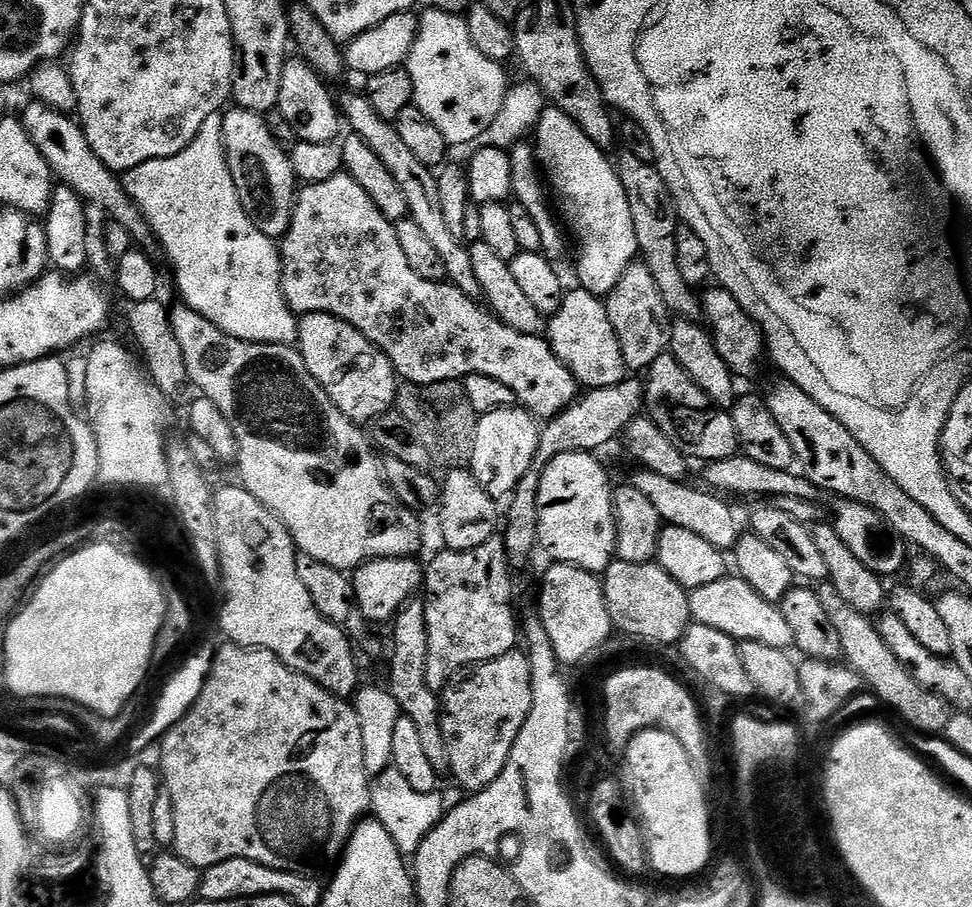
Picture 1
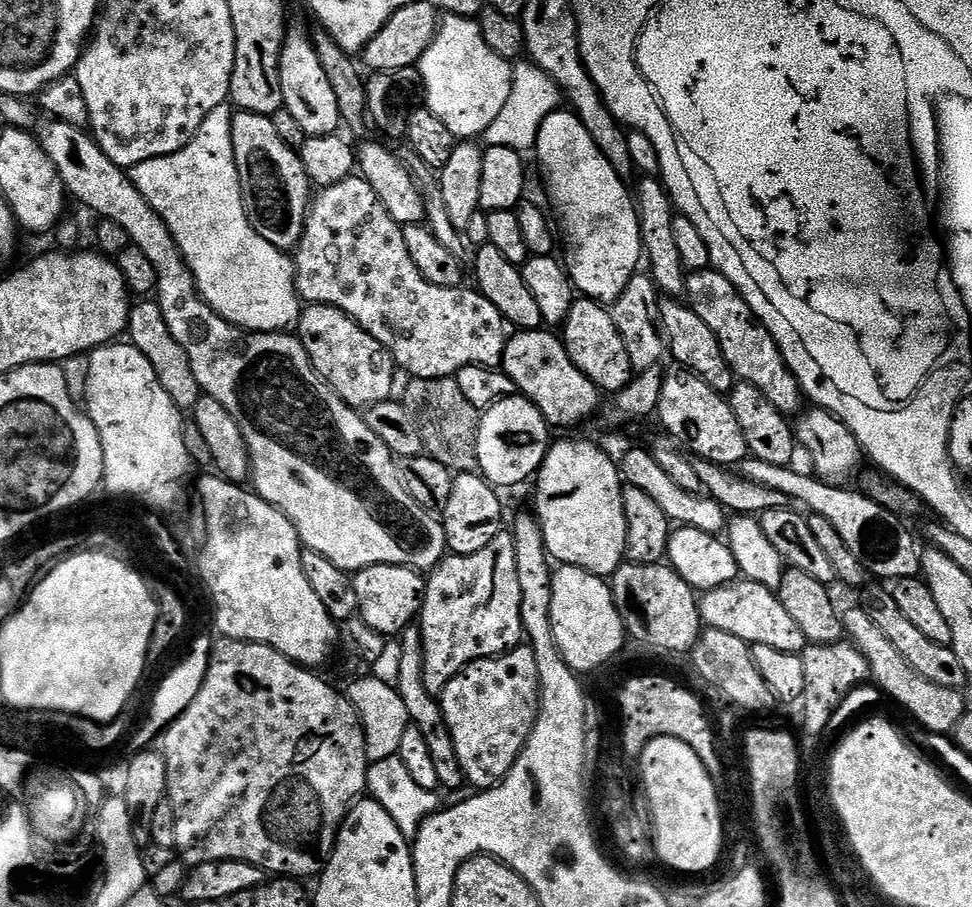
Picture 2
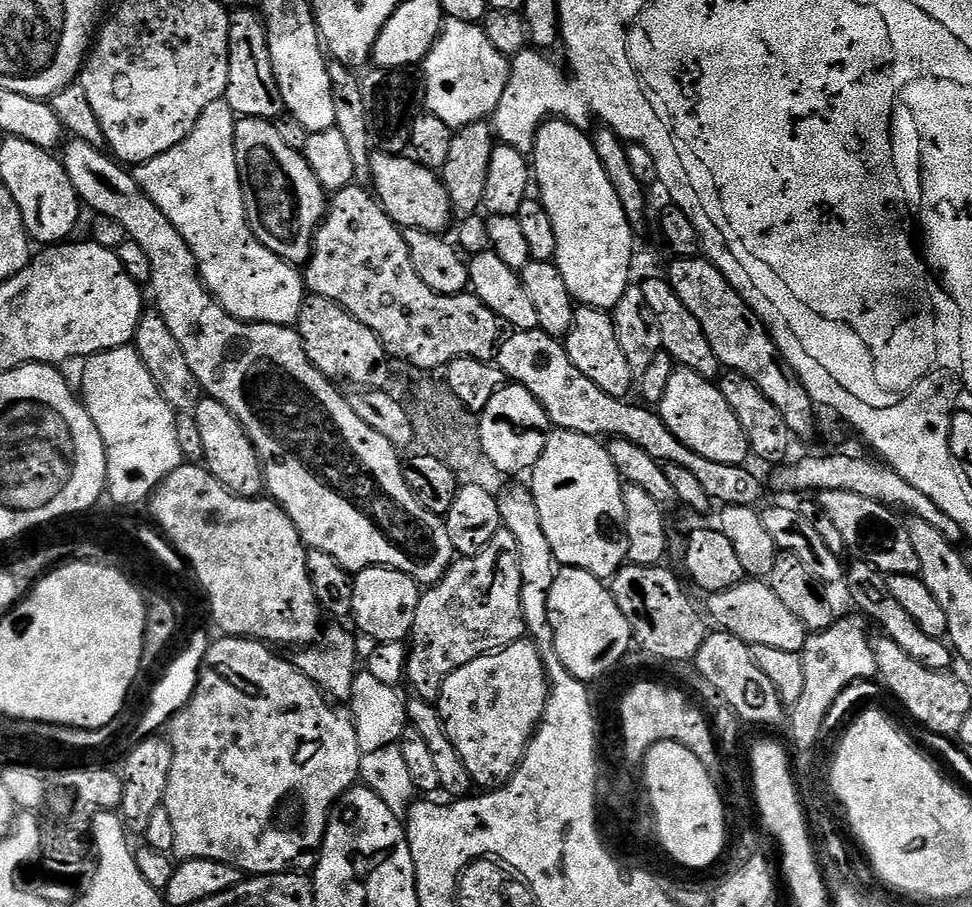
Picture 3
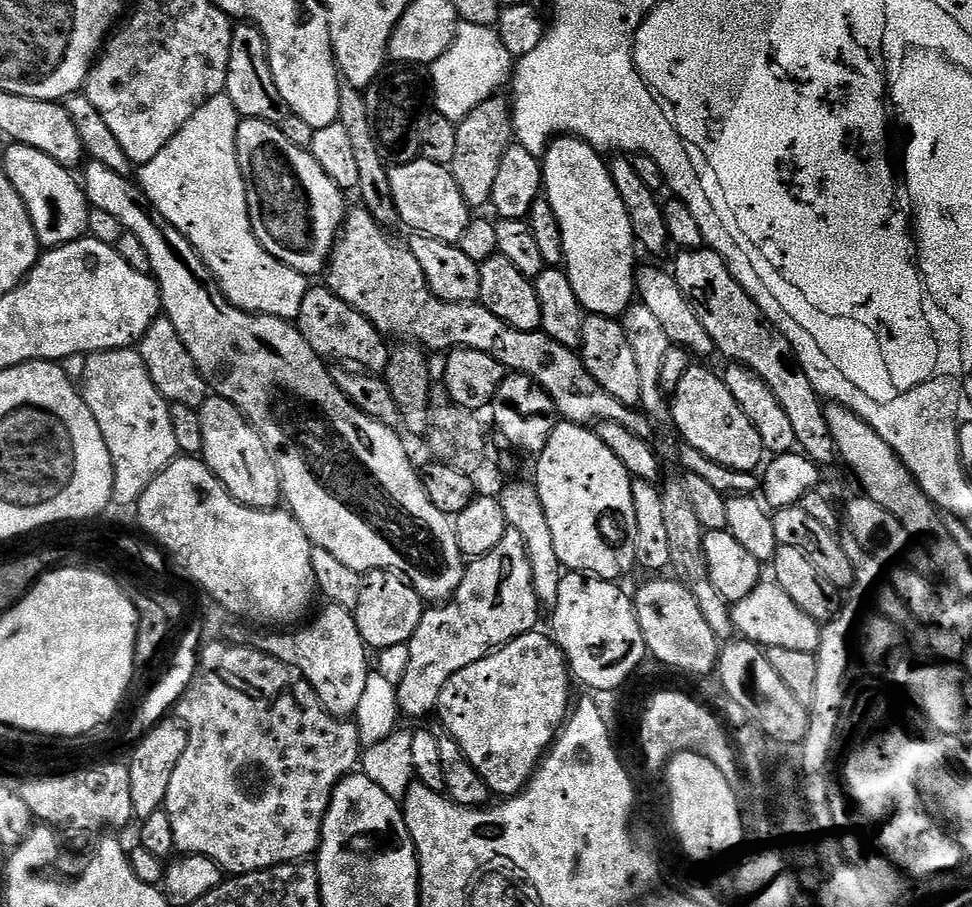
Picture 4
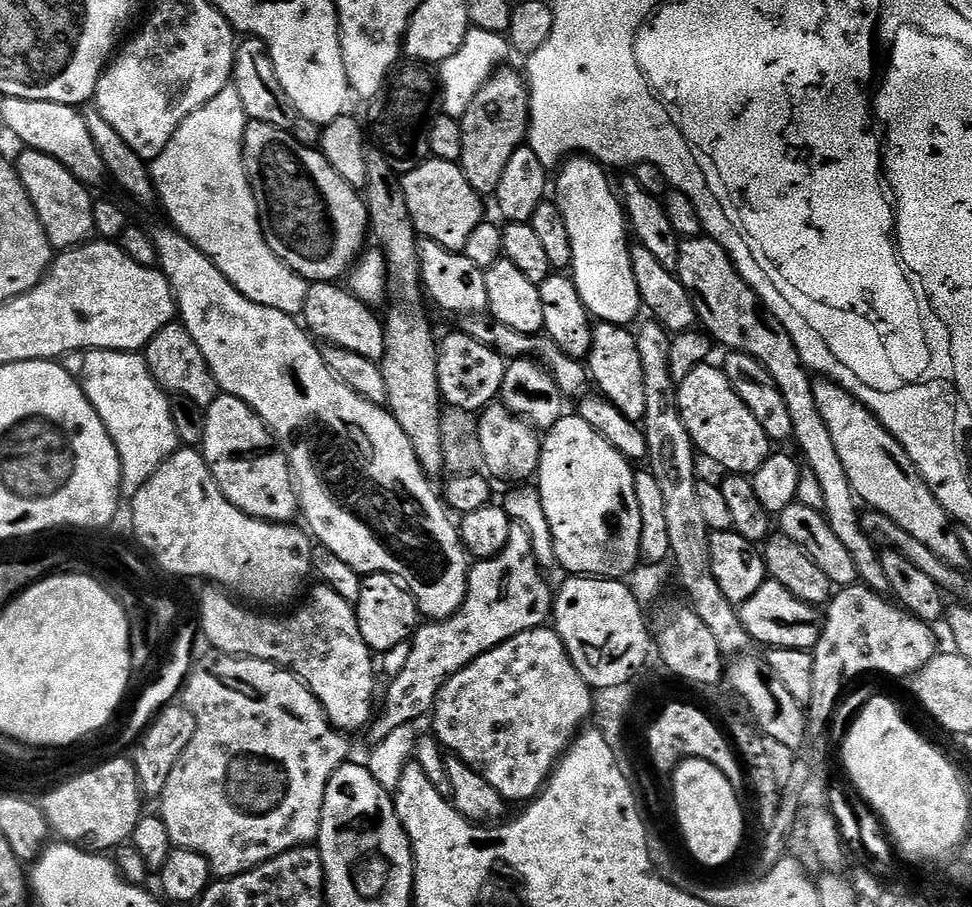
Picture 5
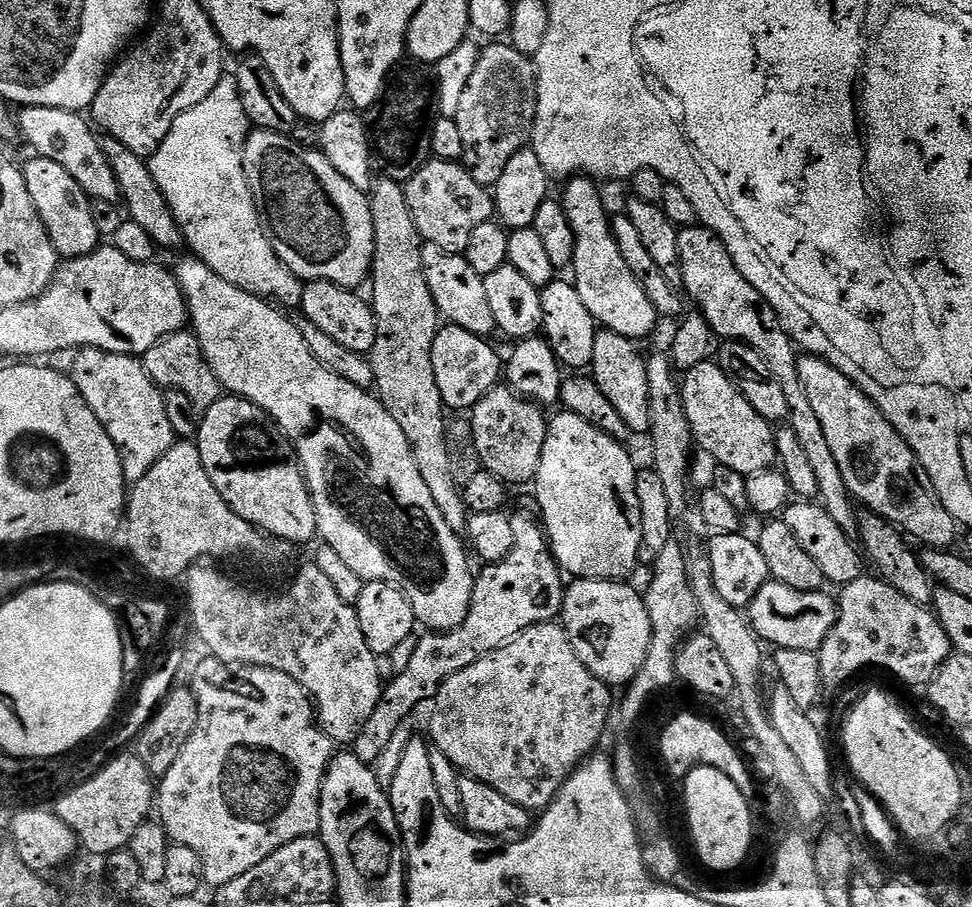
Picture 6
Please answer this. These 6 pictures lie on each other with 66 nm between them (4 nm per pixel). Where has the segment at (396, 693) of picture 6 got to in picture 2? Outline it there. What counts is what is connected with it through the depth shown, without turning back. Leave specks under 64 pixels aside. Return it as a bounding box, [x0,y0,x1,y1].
[418,530,524,698]

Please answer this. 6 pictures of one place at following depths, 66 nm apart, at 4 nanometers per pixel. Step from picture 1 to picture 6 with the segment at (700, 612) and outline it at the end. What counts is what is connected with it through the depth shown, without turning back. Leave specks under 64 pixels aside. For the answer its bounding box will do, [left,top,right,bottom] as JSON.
[746,579,838,653]

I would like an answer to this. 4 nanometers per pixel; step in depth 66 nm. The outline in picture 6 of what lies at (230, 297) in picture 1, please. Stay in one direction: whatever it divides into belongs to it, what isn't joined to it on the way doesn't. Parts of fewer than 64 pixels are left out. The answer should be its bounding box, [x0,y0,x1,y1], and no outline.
[147,74,304,305]

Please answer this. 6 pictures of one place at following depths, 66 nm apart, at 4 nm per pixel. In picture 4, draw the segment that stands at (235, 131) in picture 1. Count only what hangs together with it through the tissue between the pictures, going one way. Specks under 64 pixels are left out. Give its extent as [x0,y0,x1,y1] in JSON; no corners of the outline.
[236,119,345,278]

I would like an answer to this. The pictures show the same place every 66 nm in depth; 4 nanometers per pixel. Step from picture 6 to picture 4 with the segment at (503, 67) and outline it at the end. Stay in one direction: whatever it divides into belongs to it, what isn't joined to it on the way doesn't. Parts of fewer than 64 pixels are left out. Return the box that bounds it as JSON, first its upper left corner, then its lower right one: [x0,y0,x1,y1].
[450,94,514,209]

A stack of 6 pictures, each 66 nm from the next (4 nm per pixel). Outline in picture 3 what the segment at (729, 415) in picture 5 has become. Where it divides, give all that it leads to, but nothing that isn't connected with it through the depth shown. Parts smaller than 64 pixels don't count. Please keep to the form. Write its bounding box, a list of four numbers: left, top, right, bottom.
[658,367,749,464]

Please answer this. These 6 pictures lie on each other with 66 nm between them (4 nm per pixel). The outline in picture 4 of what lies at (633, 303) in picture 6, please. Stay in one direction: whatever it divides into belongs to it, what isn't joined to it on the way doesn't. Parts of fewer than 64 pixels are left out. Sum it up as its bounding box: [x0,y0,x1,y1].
[542,136,638,317]

